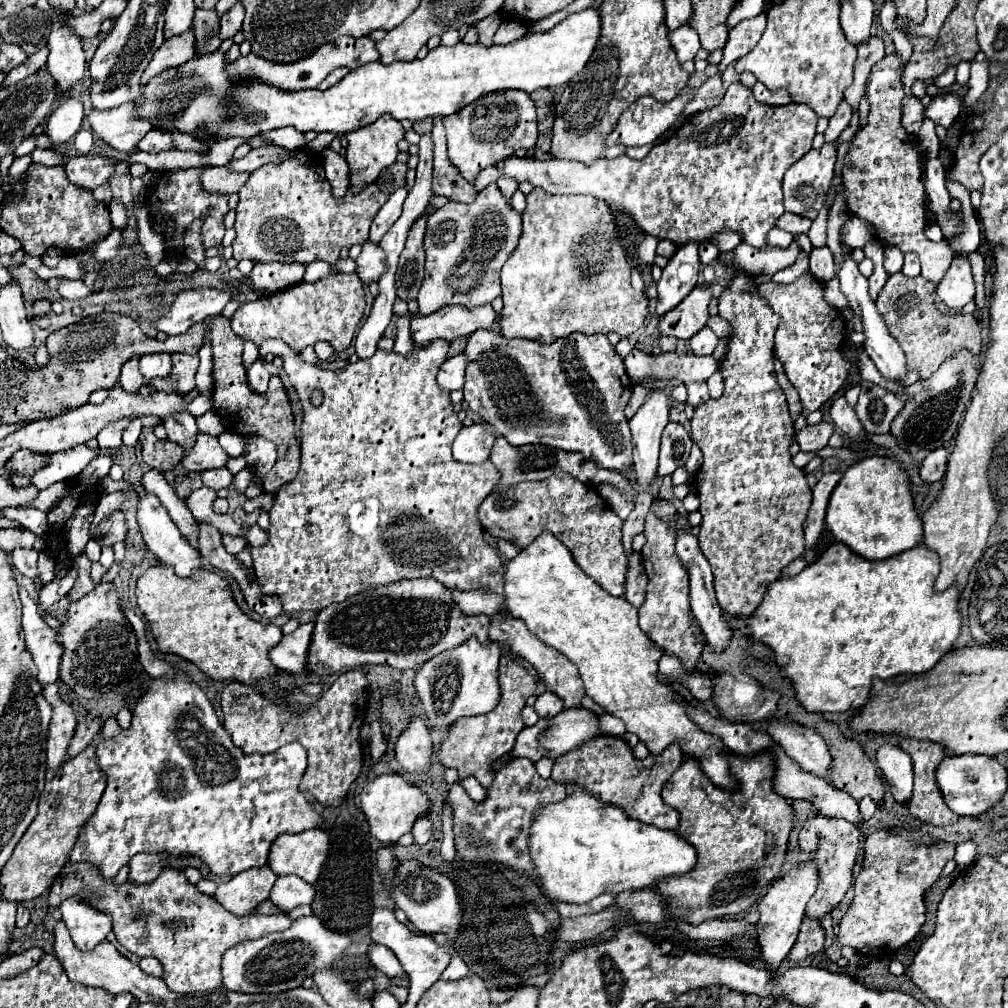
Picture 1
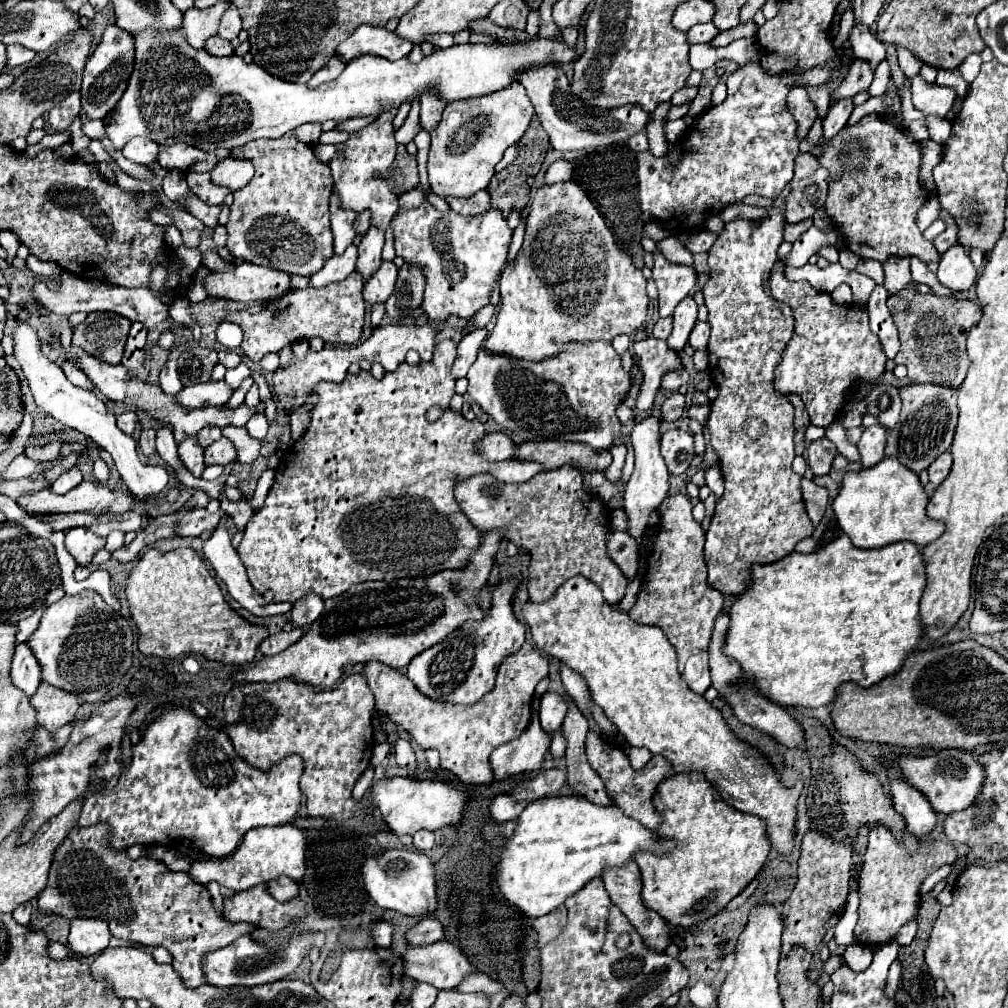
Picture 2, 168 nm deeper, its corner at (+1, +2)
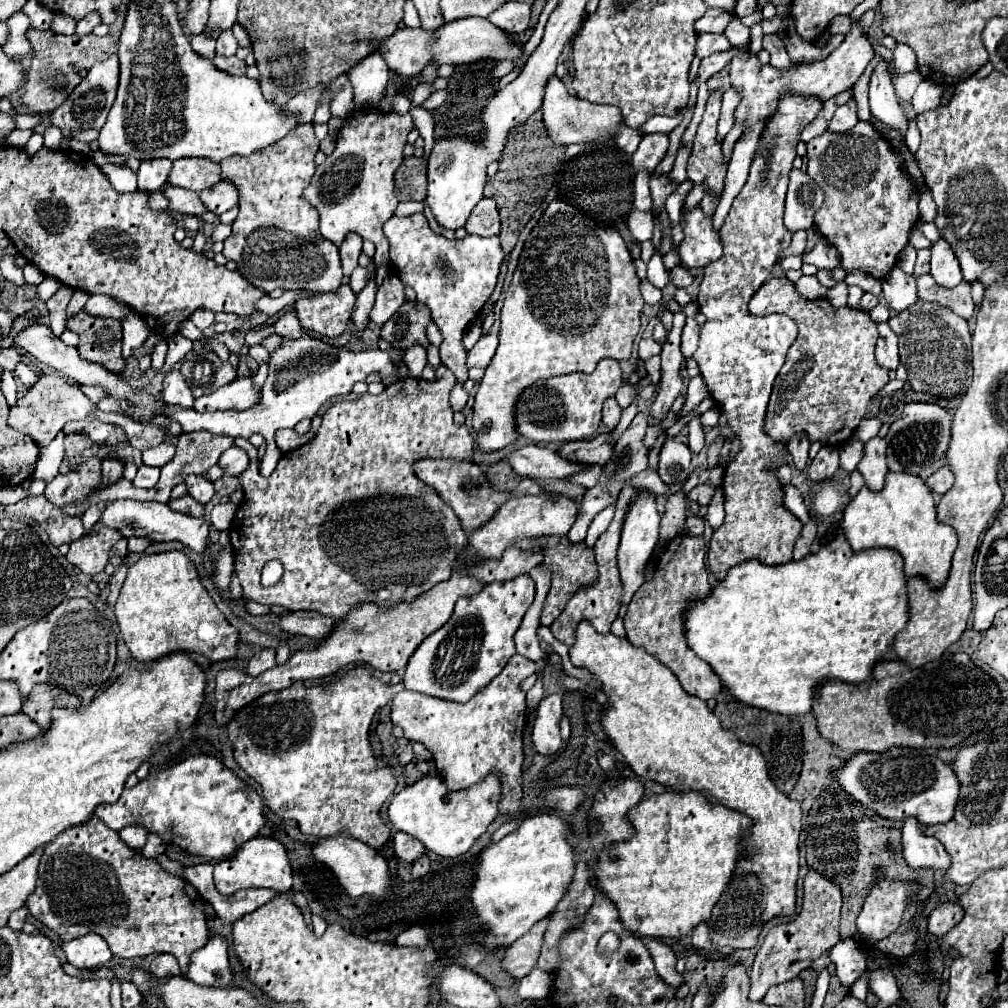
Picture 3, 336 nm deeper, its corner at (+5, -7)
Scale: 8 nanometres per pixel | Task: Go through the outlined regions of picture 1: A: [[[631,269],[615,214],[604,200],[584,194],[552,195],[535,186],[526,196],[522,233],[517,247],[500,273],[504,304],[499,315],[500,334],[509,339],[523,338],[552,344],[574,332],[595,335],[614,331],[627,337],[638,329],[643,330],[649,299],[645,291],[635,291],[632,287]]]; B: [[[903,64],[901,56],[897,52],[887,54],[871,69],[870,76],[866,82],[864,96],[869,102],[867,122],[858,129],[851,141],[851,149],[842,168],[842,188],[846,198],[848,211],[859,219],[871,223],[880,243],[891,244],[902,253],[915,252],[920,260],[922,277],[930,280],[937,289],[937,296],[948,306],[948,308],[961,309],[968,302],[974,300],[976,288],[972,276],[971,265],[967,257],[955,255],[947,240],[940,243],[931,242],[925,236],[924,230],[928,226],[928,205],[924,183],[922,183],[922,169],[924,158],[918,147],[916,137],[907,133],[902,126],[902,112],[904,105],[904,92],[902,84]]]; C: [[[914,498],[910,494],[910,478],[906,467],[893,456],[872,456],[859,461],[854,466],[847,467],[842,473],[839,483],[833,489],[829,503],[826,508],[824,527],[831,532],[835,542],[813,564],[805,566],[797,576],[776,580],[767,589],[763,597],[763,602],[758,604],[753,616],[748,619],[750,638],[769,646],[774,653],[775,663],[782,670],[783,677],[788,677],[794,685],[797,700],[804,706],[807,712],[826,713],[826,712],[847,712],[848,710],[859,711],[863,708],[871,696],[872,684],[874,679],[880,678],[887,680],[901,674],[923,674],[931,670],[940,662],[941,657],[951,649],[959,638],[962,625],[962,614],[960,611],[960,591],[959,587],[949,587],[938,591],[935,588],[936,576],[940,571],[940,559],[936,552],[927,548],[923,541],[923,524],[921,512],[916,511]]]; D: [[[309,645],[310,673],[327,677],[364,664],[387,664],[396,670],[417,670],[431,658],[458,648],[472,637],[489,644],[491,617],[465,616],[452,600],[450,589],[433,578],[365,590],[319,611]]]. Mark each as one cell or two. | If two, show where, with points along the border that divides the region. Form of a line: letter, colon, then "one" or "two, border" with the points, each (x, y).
A: one
B: two, border (955, 255), (941, 279), (934, 284)
C: two, border (835, 541), (841, 541), (858, 555), (872, 560), (894, 555), (917, 543), (921, 543)
D: one

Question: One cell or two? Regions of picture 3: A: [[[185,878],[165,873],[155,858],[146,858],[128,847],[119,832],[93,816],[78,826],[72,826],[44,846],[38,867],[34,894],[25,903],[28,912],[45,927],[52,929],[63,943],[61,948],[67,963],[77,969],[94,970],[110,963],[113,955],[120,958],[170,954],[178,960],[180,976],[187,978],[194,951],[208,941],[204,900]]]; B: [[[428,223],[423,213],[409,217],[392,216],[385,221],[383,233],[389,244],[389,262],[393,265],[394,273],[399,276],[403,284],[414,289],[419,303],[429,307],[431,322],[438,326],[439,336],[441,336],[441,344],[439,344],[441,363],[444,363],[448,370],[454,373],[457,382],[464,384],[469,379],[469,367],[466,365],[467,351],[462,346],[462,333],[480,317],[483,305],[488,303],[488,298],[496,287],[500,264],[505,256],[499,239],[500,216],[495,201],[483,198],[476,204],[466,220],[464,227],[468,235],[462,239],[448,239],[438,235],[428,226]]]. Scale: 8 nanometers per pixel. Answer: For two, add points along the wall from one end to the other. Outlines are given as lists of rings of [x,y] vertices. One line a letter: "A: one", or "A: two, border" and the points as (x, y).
A: two, border (63, 941), (87, 932), (96, 932), (105, 941), (113, 954)
B: two, border (468, 234), (474, 233), (479, 236), (498, 234)

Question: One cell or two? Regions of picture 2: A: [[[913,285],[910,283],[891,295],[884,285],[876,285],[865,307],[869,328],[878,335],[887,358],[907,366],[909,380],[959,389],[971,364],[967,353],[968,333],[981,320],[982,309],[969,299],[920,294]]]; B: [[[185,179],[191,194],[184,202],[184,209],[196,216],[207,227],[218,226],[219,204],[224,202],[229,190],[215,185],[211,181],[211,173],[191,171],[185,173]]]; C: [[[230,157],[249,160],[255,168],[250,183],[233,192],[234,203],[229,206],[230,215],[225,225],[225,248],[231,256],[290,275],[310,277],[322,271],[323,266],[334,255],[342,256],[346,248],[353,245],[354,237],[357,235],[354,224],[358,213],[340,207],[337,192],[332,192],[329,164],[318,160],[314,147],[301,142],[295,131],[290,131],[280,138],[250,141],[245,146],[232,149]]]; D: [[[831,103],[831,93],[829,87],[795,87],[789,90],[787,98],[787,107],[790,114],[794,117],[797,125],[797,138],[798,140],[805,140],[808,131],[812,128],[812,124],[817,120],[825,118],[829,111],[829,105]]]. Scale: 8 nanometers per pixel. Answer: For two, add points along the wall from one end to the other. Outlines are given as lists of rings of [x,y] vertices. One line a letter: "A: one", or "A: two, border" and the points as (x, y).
A: two, border (889, 295), (886, 304), (898, 332), (900, 343), (894, 358)
B: two, border (191, 193), (207, 204), (218, 205)
C: two, border (332, 192), (329, 197), (328, 214), (333, 252), (335, 254)
D: two, border (805, 87), (804, 89), (819, 116)

